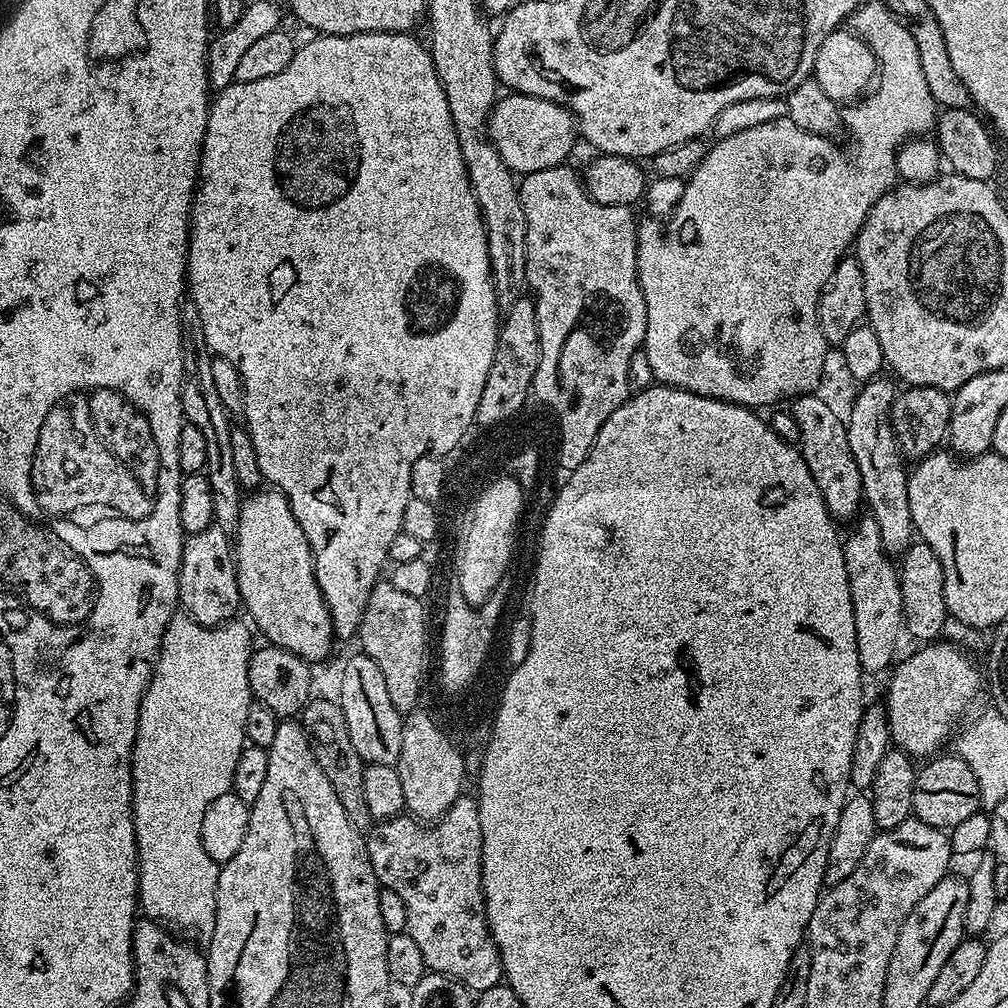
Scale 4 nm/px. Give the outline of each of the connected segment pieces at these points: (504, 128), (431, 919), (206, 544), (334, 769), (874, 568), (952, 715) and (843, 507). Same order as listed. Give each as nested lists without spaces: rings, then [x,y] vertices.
[[[521,92],[504,95],[492,105],[486,135],[505,166],[513,174],[561,167],[572,152],[572,143],[578,140],[578,129],[572,113],[546,98],[534,98]]]
[[[461,794],[440,819],[424,823],[408,814],[391,816],[388,820],[373,823],[367,829],[364,849],[381,888],[394,890],[406,906],[406,931],[414,938],[422,952],[424,967],[429,972],[449,976],[451,980],[473,994],[490,990],[501,983],[504,967],[484,917],[484,895],[480,882],[482,860],[482,828],[478,822],[478,799],[475,795]]]
[[[215,522],[206,530],[191,533],[180,550],[180,568],[177,570],[178,604],[183,615],[207,628],[226,624],[241,611],[240,591],[236,582],[234,548],[227,533]]]
[[[309,699],[304,711],[299,713],[298,723],[308,735],[308,745],[312,748],[312,757],[317,766],[326,774],[326,782],[334,786],[334,794],[338,794],[338,802],[342,802],[342,810],[346,810],[346,818],[350,826],[364,830],[373,823],[373,818],[366,810],[366,797],[362,791],[362,774],[365,763],[358,750],[354,750],[354,742],[350,742],[350,726],[346,726],[346,714],[342,714],[342,706],[335,699]]]
[[[865,515],[853,527],[852,534],[846,536],[843,543],[844,561],[854,610],[855,649],[861,671],[869,674],[880,672],[884,667],[887,669],[893,663],[892,651],[902,637],[904,627],[902,590],[897,565],[889,559],[880,544],[874,518]]]
[[[952,642],[940,643],[925,643],[917,647],[920,649],[913,656],[906,657],[900,665],[897,663],[888,680],[888,697],[882,700],[888,714],[892,744],[913,758],[935,757],[969,715],[972,703],[980,696],[980,688],[982,692],[981,669],[979,672],[972,665],[971,658],[964,653],[967,651]]]
[[[815,394],[795,397],[790,404],[790,413],[797,424],[800,453],[810,470],[810,478],[814,478],[814,486],[818,486],[818,494],[822,494],[822,502],[826,502],[826,510],[833,521],[855,521],[862,512],[864,491],[858,462],[854,462],[854,454],[850,450],[847,423],[833,415]]]

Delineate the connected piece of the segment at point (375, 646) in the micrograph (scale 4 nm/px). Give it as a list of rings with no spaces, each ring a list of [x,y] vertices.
[[[377,582],[368,594],[358,625],[358,641],[363,655],[378,662],[390,702],[401,714],[417,707],[420,687],[424,684],[424,659],[428,656],[428,620],[424,617],[425,601],[418,596],[402,594],[391,582]]]

